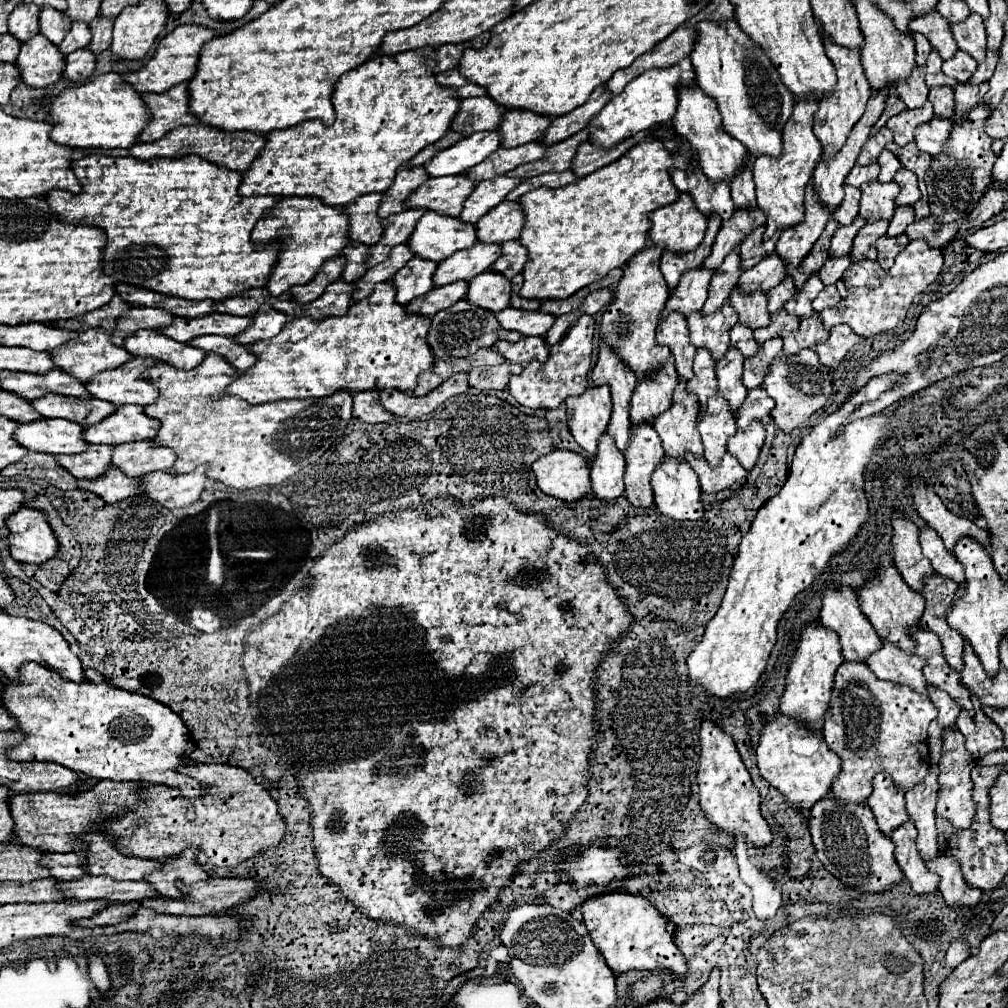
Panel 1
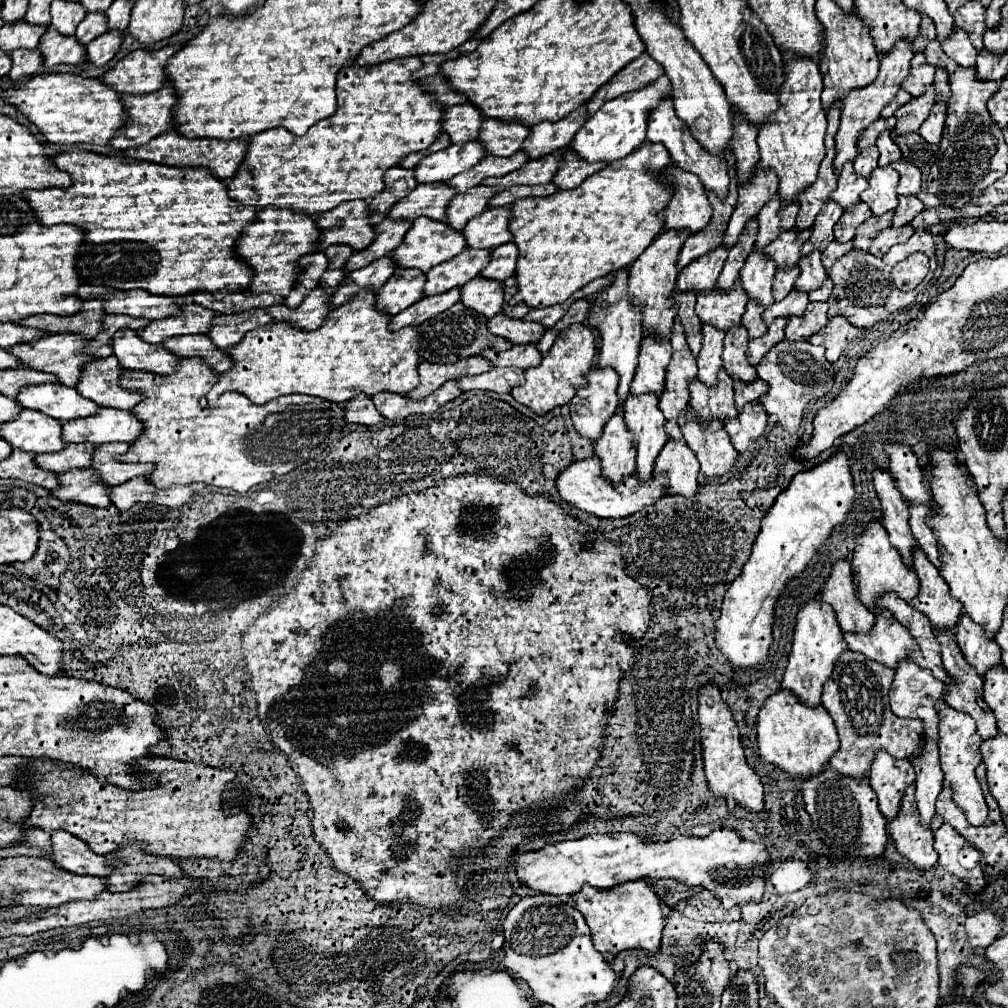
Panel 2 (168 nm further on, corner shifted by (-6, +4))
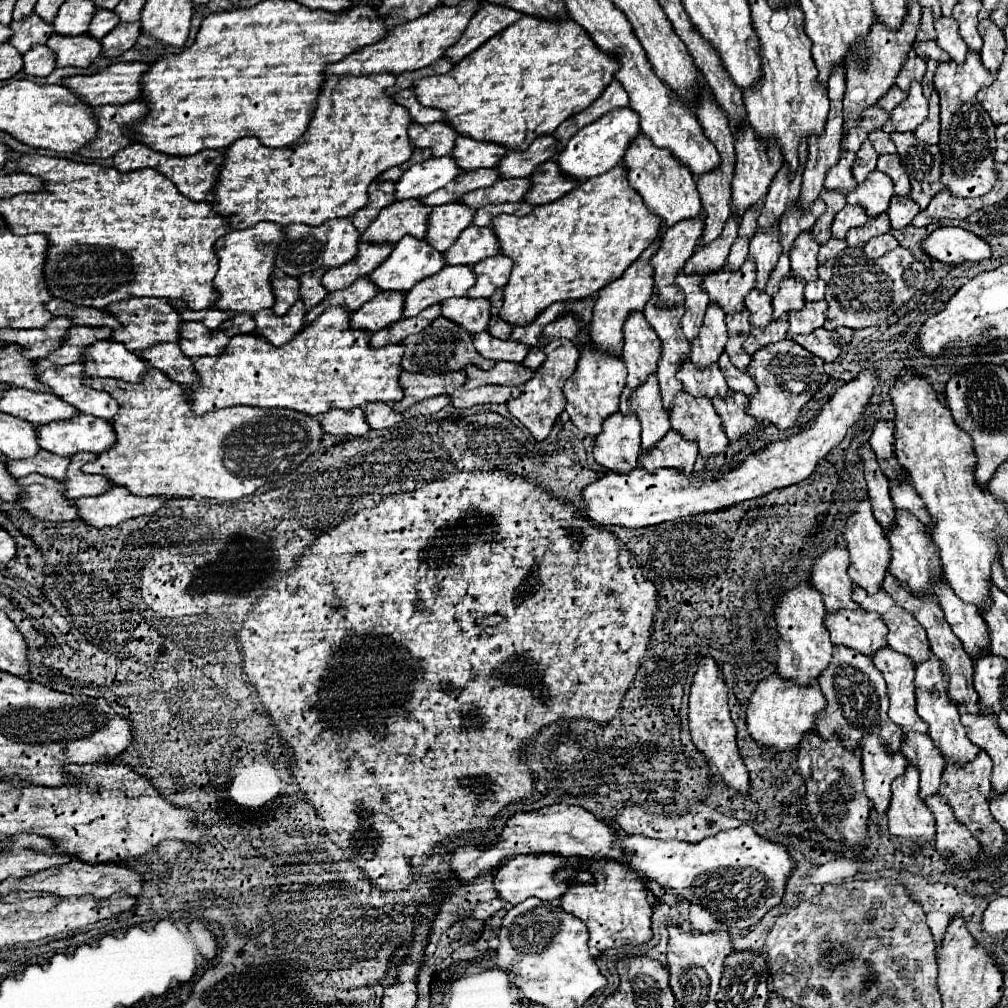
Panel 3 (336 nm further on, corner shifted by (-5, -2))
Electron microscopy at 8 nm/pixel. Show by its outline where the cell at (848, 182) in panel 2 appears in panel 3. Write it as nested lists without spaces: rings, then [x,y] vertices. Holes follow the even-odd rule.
[[[844,151],[838,159],[838,163],[834,167],[830,167],[830,171],[826,173],[826,189],[838,189],[844,193],[854,191],[856,181],[852,177],[852,163],[854,163],[856,153],[852,151]]]

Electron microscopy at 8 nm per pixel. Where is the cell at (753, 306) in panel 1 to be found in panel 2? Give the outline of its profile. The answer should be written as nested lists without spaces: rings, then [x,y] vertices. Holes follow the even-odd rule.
[[[751,251],[751,255],[747,257],[747,263],[743,265],[743,269],[739,273],[741,285],[747,291],[749,299],[755,301],[757,305],[761,305],[763,309],[773,305],[773,301],[775,301],[771,295],[775,271],[777,271],[775,263],[771,259],[767,259],[763,251]]]

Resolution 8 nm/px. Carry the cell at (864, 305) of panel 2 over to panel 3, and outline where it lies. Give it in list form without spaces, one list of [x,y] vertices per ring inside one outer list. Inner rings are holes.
[[[846,247],[842,255],[828,259],[826,263],[818,265],[820,279],[826,281],[826,323],[824,329],[836,327],[850,327],[850,329],[866,329],[874,325],[874,321],[886,319],[898,307],[908,303],[916,289],[926,281],[926,269],[920,261],[912,257],[912,253],[904,247],[896,247],[882,255],[880,259],[868,259],[862,249]],[[906,269],[916,269],[916,285],[908,285],[902,281],[902,273]]]

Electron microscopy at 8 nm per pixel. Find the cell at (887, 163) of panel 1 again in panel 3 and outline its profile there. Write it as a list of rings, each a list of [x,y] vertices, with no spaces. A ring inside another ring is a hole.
[[[874,129],[874,131],[870,131],[868,139],[872,141],[872,145],[874,145],[874,149],[876,149],[878,155],[896,153],[896,147],[894,147],[894,143],[892,143],[892,139],[890,139],[890,133],[886,133],[886,131]]]

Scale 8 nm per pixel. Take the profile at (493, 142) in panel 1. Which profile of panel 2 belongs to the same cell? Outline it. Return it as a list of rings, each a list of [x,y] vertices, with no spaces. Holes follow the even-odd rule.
[[[479,139],[467,141],[463,145],[451,145],[447,149],[427,155],[415,167],[415,177],[419,183],[449,181],[457,173],[475,167],[485,155],[487,155],[487,149],[483,147],[483,141]]]

